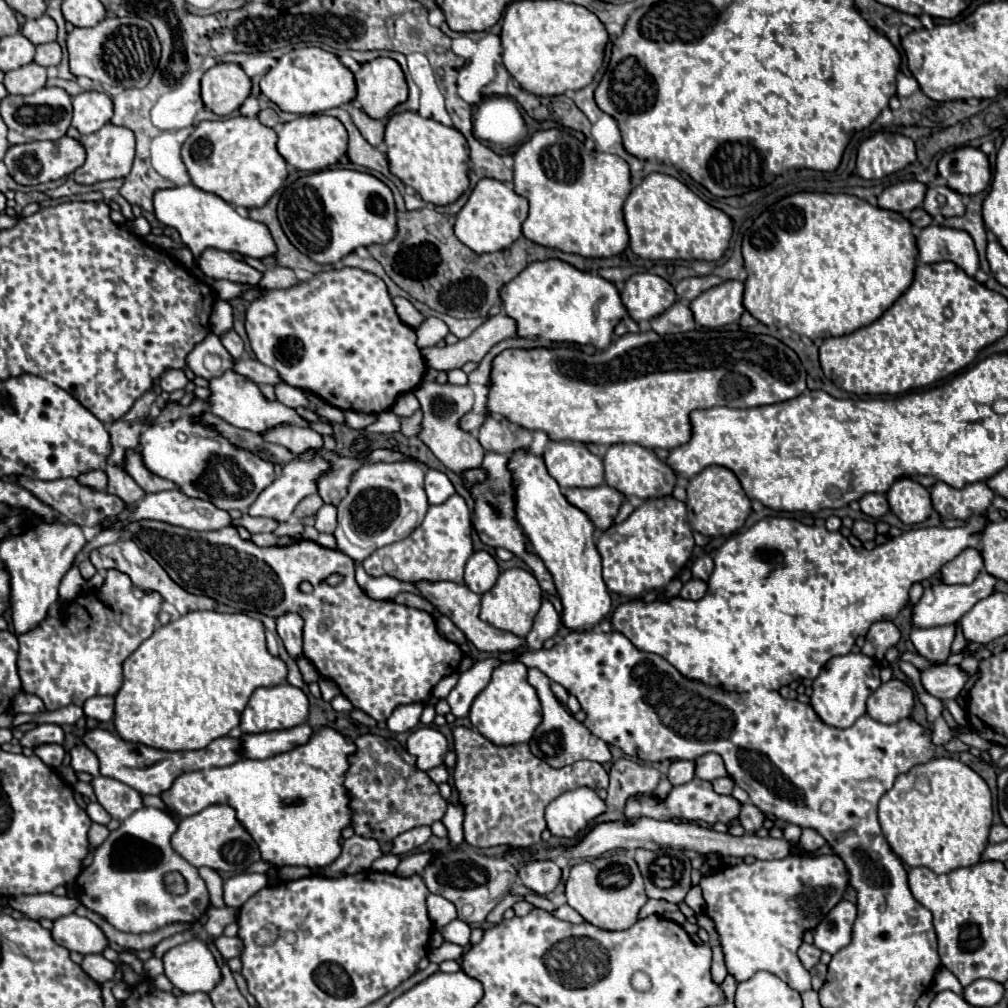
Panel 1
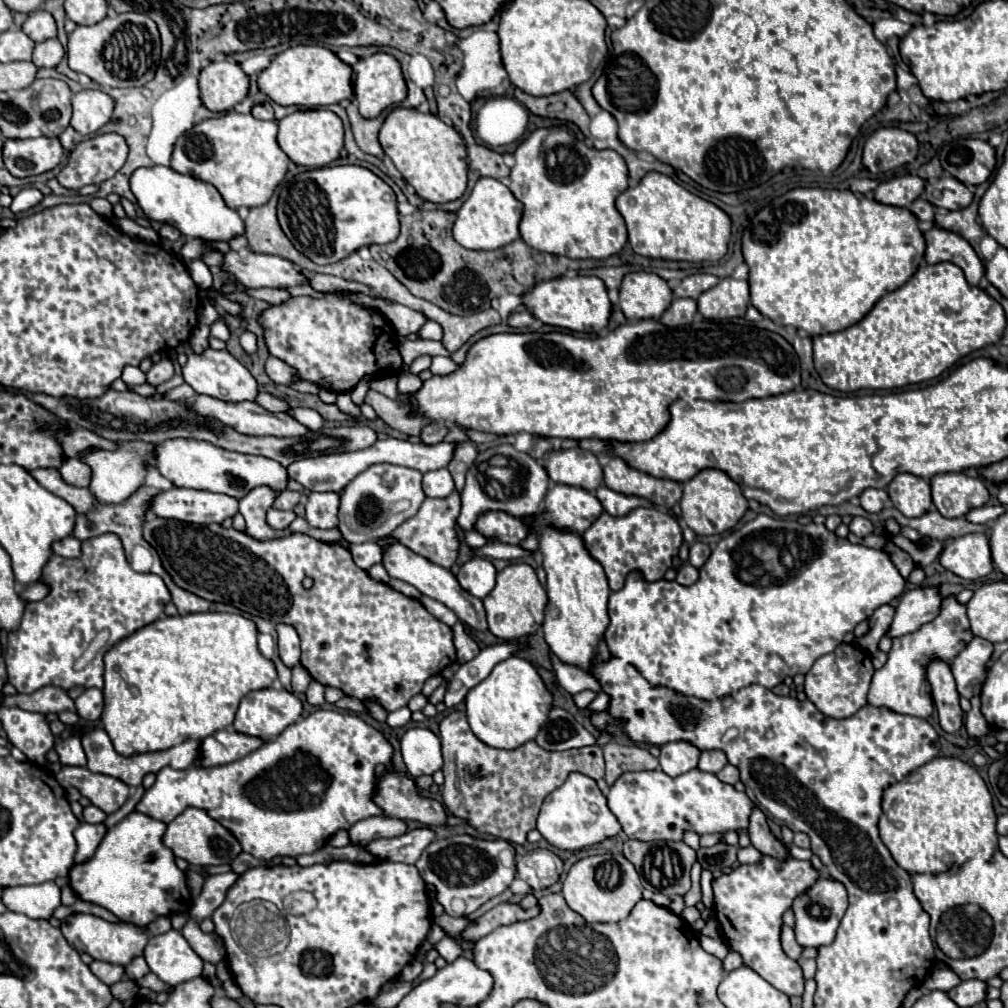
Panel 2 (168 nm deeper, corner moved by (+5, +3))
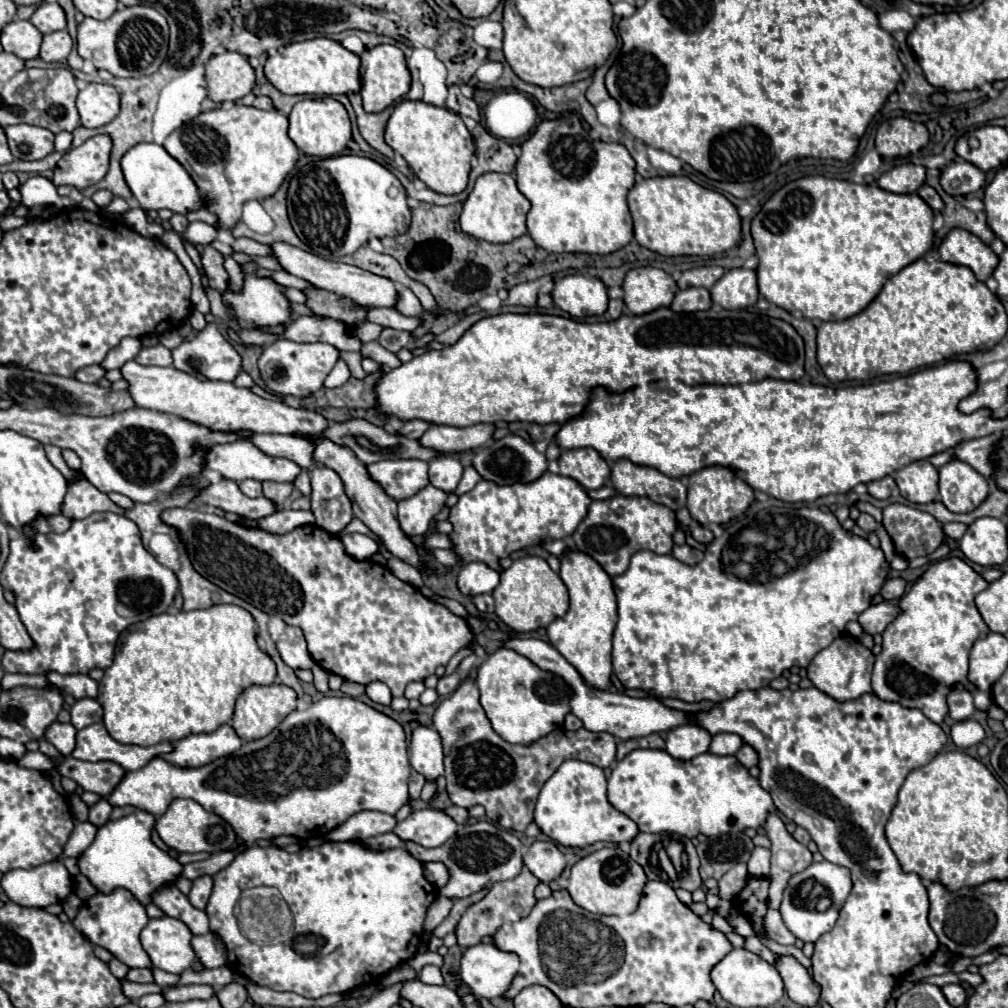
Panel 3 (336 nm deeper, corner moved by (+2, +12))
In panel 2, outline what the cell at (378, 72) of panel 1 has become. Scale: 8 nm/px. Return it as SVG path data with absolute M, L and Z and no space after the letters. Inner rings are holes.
M375 53L375 55L367 57L367 59L359 59L353 65L353 73L355 73L353 95L357 99L359 113L363 117L367 117L367 119L377 117L383 109L387 109L387 107L391 107L395 103L401 103L407 97L407 85L405 85L403 73L401 73L401 65L393 55Z

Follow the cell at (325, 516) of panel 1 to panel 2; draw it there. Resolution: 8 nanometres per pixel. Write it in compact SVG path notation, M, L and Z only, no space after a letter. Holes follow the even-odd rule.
M311 493L305 505L305 519L319 529L337 527L337 493Z

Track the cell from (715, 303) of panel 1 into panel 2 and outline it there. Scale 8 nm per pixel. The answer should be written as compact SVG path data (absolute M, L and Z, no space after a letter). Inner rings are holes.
M725 277L713 289L701 293L697 299L697 311L705 319L733 319L743 317L749 307L747 281Z

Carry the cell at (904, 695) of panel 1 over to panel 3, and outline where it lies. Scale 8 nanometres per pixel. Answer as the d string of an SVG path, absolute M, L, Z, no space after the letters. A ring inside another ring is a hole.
M944 558L930 562L926 572L916 578L910 592L906 592L898 600L896 606L900 612L896 620L892 620L882 632L882 652L876 656L872 674L874 694L886 702L896 702L904 708L916 708L934 724L942 724L948 716L946 698L956 684L964 686L964 690L968 692L976 692L978 688L968 680L968 656L974 642L990 632L974 604L976 594L984 588L988 588L988 582L962 558Z

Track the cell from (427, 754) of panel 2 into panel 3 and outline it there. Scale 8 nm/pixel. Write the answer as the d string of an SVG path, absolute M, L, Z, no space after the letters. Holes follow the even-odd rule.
M418 726L410 740L410 764L426 780L438 780L444 774L442 744L434 728Z

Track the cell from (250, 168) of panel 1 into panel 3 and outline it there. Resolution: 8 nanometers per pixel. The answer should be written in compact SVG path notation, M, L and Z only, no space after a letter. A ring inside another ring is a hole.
M234 104L232 108L216 108L210 112L202 112L196 120L176 128L166 140L164 148L170 156L174 156L194 180L200 182L200 196L206 200L206 208L216 214L218 230L232 230L242 216L242 206L248 200L266 200L272 196L288 172L298 162L298 148L288 138L288 118L278 110L258 110L252 106Z

